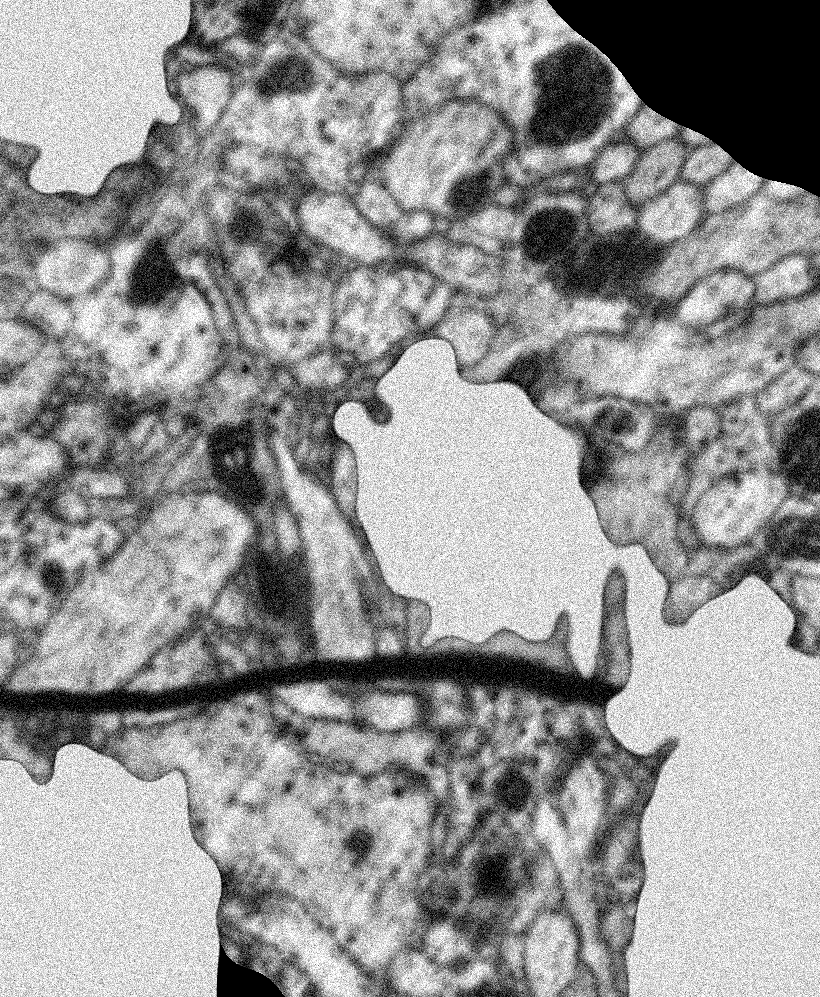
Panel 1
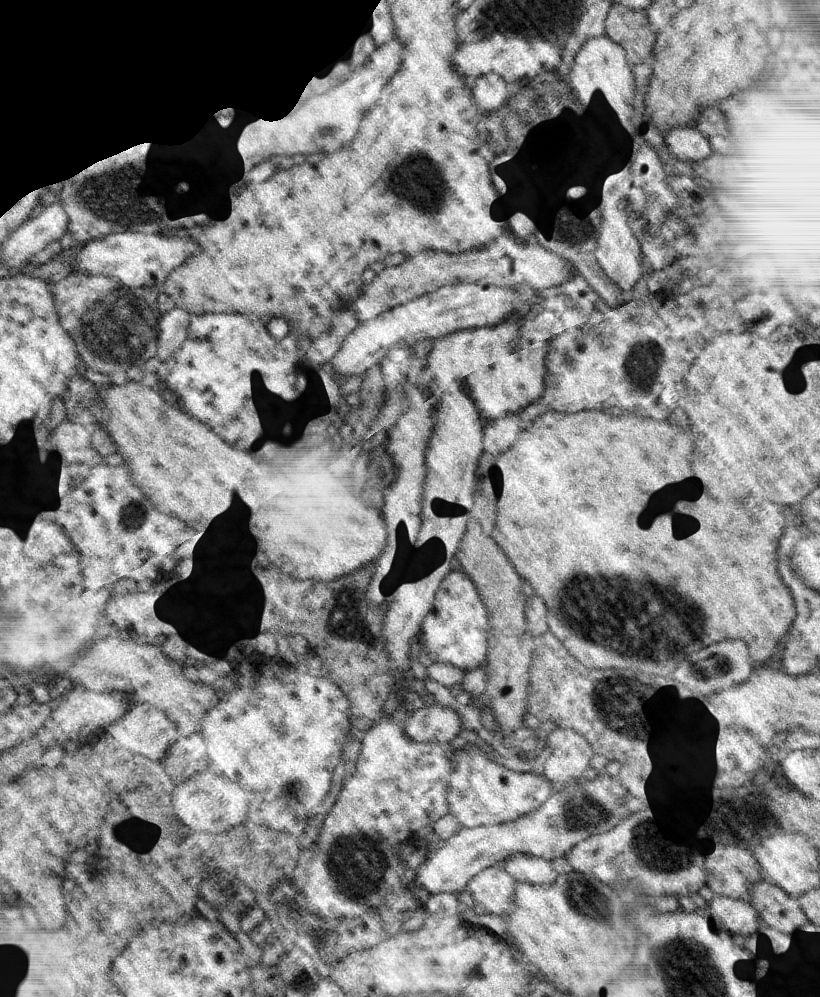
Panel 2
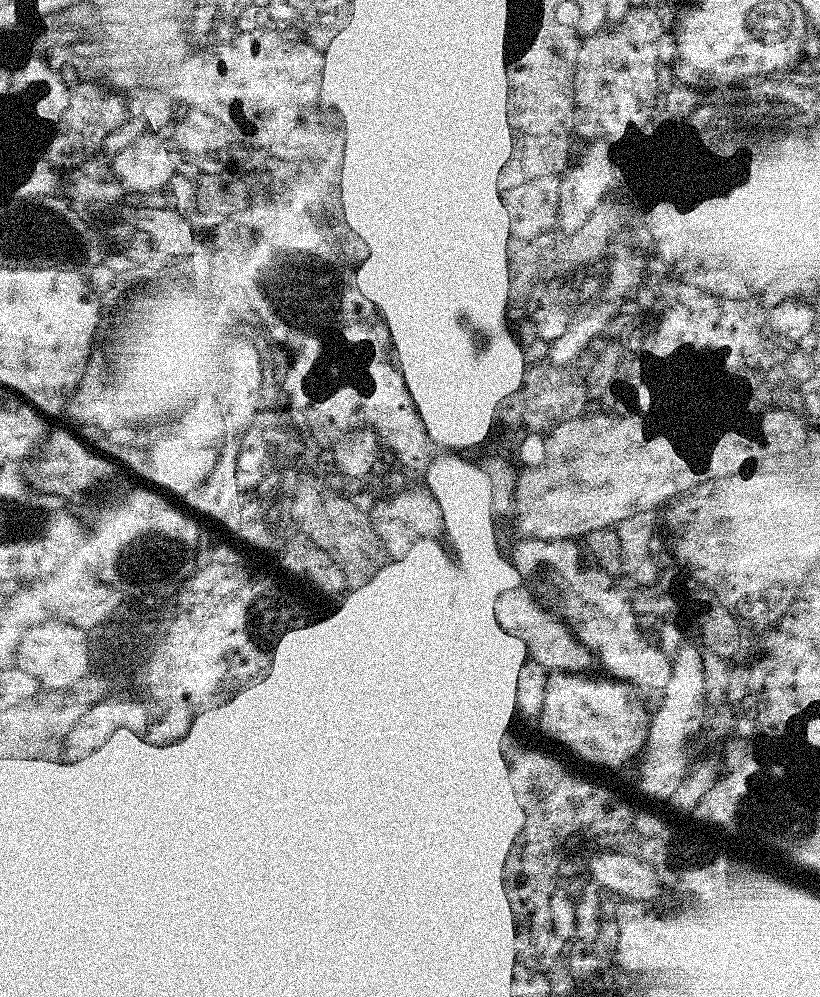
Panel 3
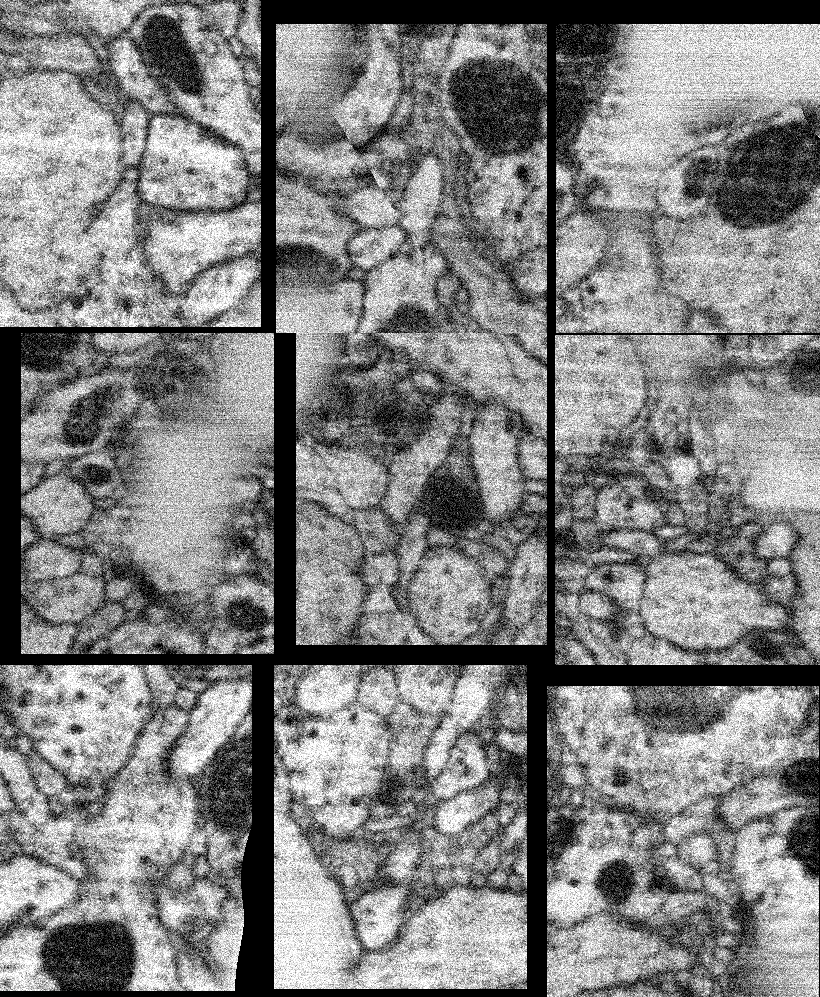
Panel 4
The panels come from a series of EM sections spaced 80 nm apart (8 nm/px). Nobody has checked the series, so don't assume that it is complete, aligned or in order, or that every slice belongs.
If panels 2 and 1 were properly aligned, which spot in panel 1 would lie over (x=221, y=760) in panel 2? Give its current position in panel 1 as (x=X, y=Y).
(x=94, y=307)

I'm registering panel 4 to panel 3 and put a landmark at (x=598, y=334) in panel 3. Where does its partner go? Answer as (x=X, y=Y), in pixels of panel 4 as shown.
(x=493, y=804)

